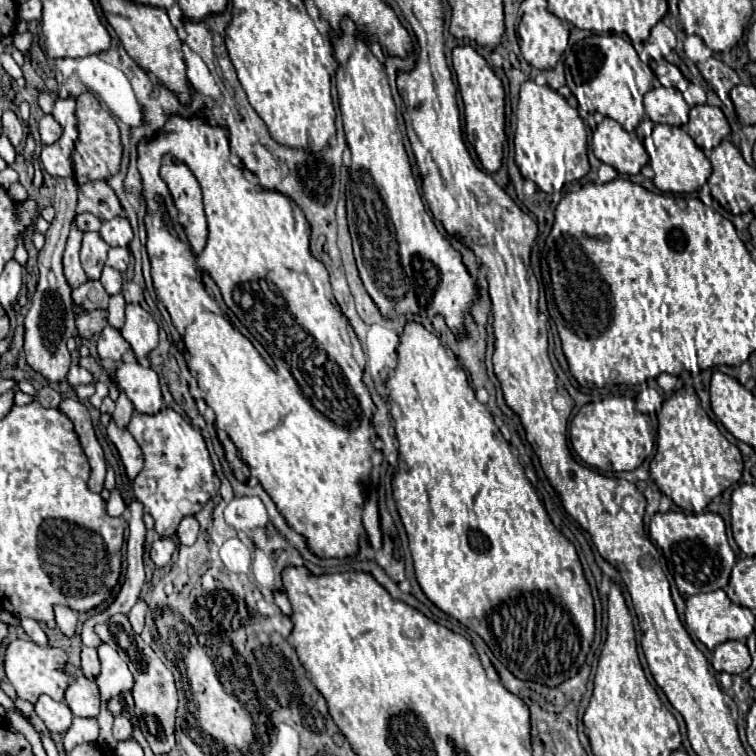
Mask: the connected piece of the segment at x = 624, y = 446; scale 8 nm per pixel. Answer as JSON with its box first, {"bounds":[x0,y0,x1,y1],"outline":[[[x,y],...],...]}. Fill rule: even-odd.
{"bounds":[570,397,654,471],"outline":[[[612,397],[580,407],[570,423],[570,441],[584,463],[600,471],[632,471],[654,449],[652,421],[636,409],[630,397]]]}

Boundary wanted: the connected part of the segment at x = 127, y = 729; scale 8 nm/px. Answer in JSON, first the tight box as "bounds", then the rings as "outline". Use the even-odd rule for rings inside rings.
{"bounds":[114,715,132,741],"outline":[[[120,715],[120,717],[114,717],[114,739],[116,741],[122,741],[122,739],[128,739],[132,733],[132,723],[126,715]]]}

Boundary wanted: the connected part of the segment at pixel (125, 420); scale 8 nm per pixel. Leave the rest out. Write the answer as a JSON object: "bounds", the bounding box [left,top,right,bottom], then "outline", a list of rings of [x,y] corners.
{"bounds":[114,391,134,427],"outline":[[[122,391],[120,397],[116,399],[116,411],[114,411],[114,419],[116,419],[116,425],[118,427],[126,427],[132,419],[132,413],[134,413],[134,405],[132,401],[126,397],[126,393]]]}

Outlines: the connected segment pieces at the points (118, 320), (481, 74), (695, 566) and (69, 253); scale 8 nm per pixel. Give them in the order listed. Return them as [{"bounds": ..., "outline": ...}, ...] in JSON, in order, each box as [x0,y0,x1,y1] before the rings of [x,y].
[{"bounds":[108,295,124,329],"outline":[[[114,295],[110,297],[110,305],[108,305],[108,325],[112,325],[114,329],[122,329],[124,325],[124,297],[122,295]]]},{"bounds":[452,45,506,173],"outline":[[[460,45],[452,51],[452,65],[458,77],[460,95],[464,101],[464,131],[468,141],[474,145],[476,155],[482,167],[488,173],[494,173],[502,165],[502,149],[506,141],[504,87],[502,81],[494,75],[482,55],[478,55],[470,45]]]},{"bounds":[650,513,736,597],"outline":[[[656,513],[650,521],[650,535],[666,557],[666,565],[676,581],[682,597],[724,589],[730,571],[736,563],[734,551],[728,545],[724,519],[716,513]]]},{"bounds":[64,223,88,289],"outline":[[[72,223],[72,231],[70,231],[70,237],[66,243],[66,251],[64,251],[64,275],[72,289],[76,289],[88,281],[86,273],[80,265],[80,243],[82,243],[82,231]]]}]

